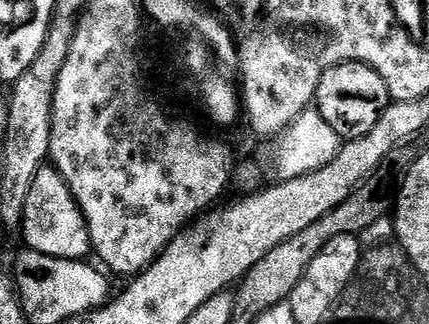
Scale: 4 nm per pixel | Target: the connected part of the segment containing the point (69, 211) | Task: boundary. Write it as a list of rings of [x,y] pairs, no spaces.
[[[44,166],[32,178],[32,190],[28,190],[26,205],[22,211],[20,235],[26,239],[25,247],[52,258],[85,261],[91,255],[90,235],[84,214],[64,178],[53,166]]]

